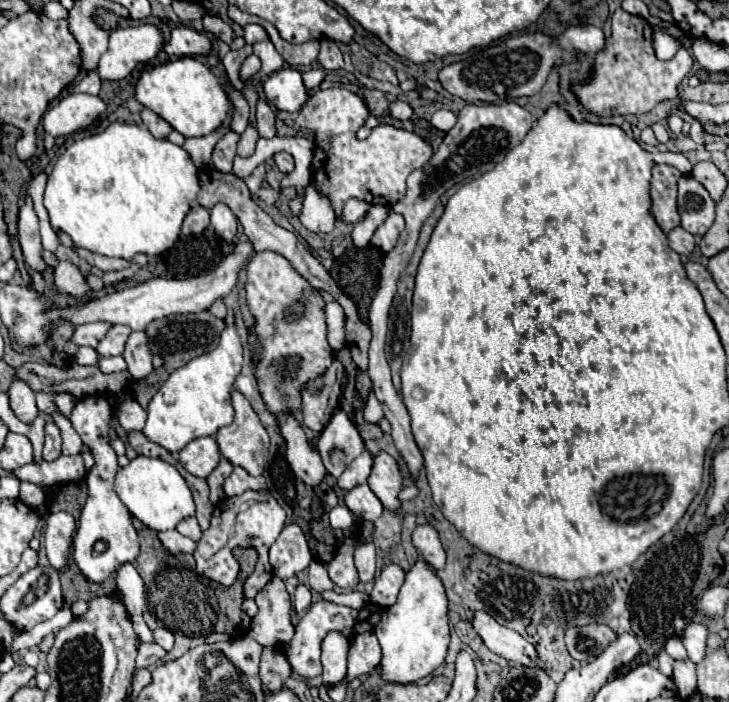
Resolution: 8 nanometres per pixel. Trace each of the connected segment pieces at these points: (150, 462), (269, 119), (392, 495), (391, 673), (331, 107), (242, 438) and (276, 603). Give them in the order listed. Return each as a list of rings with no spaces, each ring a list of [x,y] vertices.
[[[138,456],[128,466],[120,468],[116,474],[116,494],[134,518],[156,532],[172,530],[180,520],[194,516],[194,500],[188,484],[172,464],[160,458]]]
[[[260,98],[258,104],[256,104],[256,128],[258,128],[260,136],[274,138],[274,134],[276,134],[274,122],[276,122],[274,108],[264,98]]]
[[[386,452],[374,454],[372,472],[368,476],[368,486],[382,500],[386,508],[394,510],[400,506],[398,492],[402,490],[402,476],[400,476],[396,460],[390,454]]]
[[[418,560],[410,572],[406,572],[406,582],[400,588],[394,606],[384,608],[380,622],[374,626],[382,648],[382,660],[378,664],[380,676],[392,684],[414,684],[430,676],[440,664],[444,664],[450,630],[448,630],[448,598],[436,572],[422,560]]]
[[[346,88],[318,90],[318,94],[310,96],[296,116],[300,128],[312,128],[314,132],[316,160],[312,164],[312,182],[320,194],[330,198],[336,218],[342,216],[344,202],[350,198],[382,206],[386,206],[386,202],[396,204],[406,194],[406,176],[412,170],[422,168],[432,156],[430,144],[420,136],[388,124],[372,128],[366,140],[358,140],[356,132],[366,124],[369,116],[364,98]]]
[[[232,390],[232,406],[234,406],[234,422],[230,426],[224,426],[218,430],[216,434],[216,442],[220,446],[222,456],[226,456],[234,466],[242,466],[248,474],[252,476],[260,476],[266,468],[268,462],[268,434],[260,422],[260,418],[256,416],[256,412],[252,410],[250,402],[238,392]]]
[[[274,576],[254,600],[258,604],[258,614],[252,618],[250,636],[262,646],[286,644],[294,634],[294,624],[290,618],[292,604],[284,582]]]

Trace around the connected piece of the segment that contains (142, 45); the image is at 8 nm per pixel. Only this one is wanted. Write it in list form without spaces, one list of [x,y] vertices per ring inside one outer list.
[[[152,24],[136,28],[116,28],[110,32],[108,50],[100,56],[98,74],[106,80],[122,80],[136,70],[138,64],[146,64],[156,58],[164,38]]]

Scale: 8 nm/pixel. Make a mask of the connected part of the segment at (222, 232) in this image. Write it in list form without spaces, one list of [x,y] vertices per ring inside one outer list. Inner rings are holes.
[[[216,204],[210,210],[210,224],[216,230],[216,234],[220,238],[224,238],[226,242],[232,242],[236,236],[236,228],[238,228],[238,220],[232,214],[232,210],[226,204]]]

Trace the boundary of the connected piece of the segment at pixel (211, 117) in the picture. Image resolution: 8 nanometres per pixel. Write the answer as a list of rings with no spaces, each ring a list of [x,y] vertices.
[[[186,56],[166,64],[146,64],[140,68],[140,76],[134,88],[136,100],[154,110],[160,118],[164,118],[174,130],[190,136],[206,136],[214,132],[230,110],[230,100],[222,90],[220,80],[210,72],[202,62]]]

